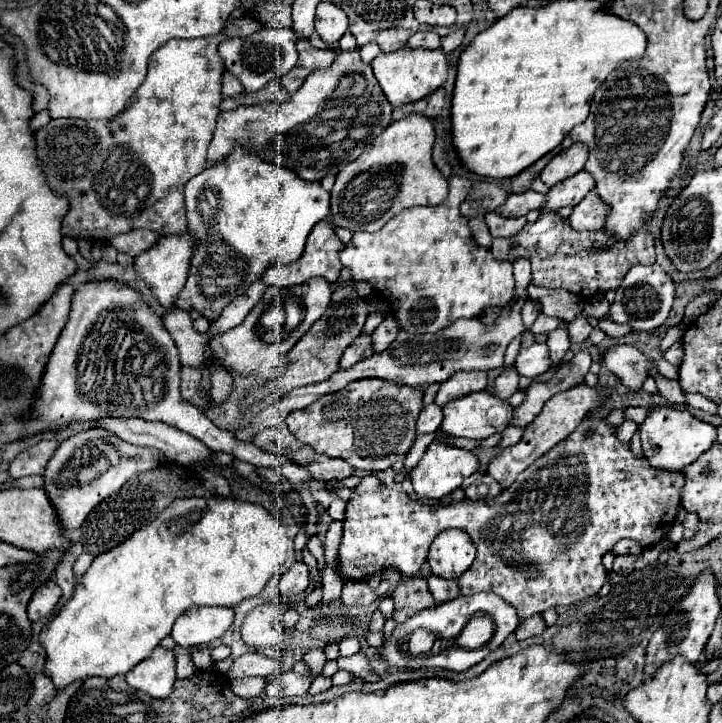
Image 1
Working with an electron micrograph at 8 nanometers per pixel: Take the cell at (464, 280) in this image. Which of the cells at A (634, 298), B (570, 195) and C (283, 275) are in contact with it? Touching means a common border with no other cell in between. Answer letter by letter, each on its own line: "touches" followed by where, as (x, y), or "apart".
A: apart
B: apart
C: touches (338, 256)

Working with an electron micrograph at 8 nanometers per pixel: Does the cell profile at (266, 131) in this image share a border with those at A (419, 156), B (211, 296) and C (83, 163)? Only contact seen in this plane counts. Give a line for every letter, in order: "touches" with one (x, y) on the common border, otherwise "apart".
A: touches (364, 148)
B: touches (265, 160)
C: touches (212, 138)

